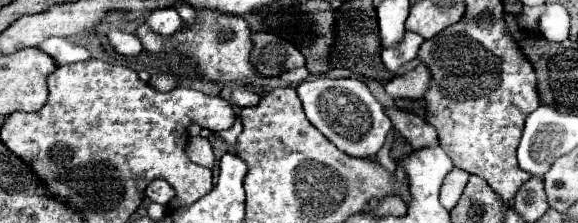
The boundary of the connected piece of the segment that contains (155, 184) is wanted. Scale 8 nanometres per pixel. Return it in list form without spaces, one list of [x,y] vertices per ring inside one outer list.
[[[154,179],[150,183],[150,187],[146,189],[146,197],[150,197],[154,203],[160,203],[160,205],[166,205],[172,197],[174,197],[174,189],[170,183],[162,181],[162,179]]]

